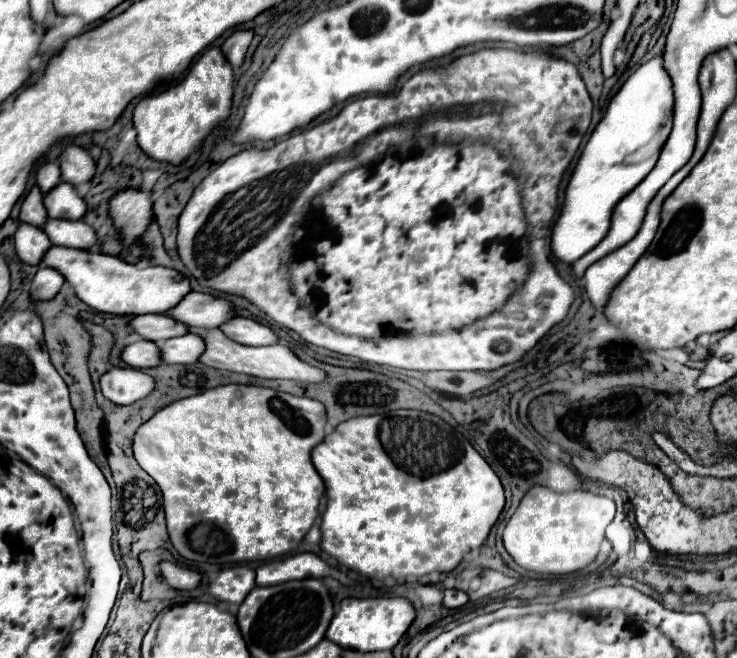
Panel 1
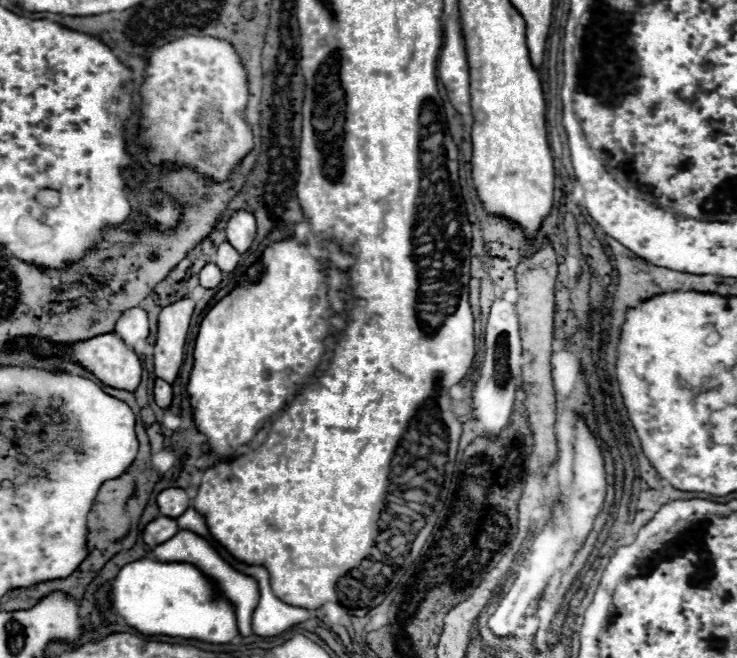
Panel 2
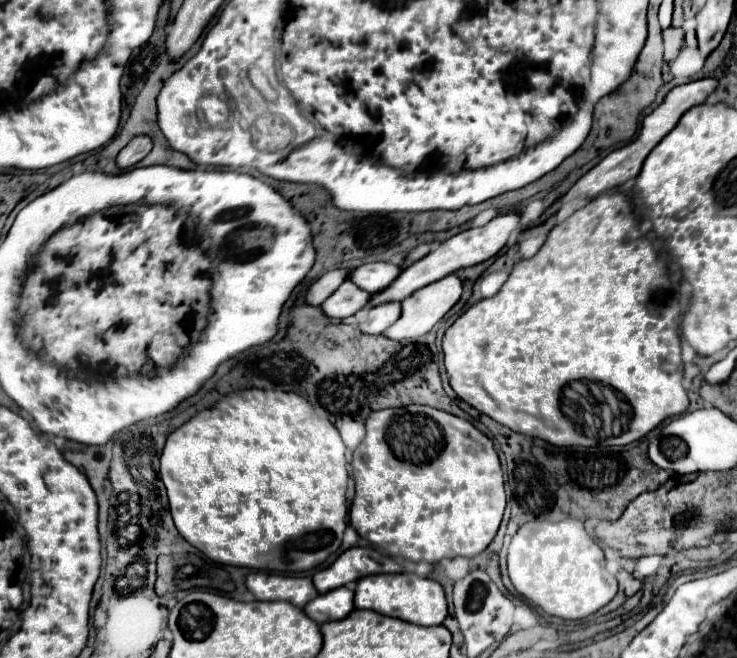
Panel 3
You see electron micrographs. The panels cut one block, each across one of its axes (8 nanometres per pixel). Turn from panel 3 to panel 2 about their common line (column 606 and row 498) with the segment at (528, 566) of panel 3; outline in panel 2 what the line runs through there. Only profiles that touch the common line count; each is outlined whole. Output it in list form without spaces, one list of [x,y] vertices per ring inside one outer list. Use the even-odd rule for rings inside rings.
[[[582,420],[576,422],[576,434],[574,436],[576,436],[576,440],[574,440],[574,482],[572,482],[570,510],[566,512],[564,506],[558,506],[554,510],[554,520],[534,538],[532,546],[528,548],[510,590],[500,600],[498,610],[488,620],[490,630],[494,634],[498,634],[498,636],[508,636],[508,634],[516,632],[516,628],[526,618],[526,608],[528,608],[530,600],[540,596],[542,590],[546,588],[548,578],[552,576],[552,572],[556,568],[556,556],[558,556],[564,540],[572,538],[574,544],[580,546],[586,540],[588,532],[592,530],[594,518],[596,518],[596,514],[600,512],[600,508],[604,504],[606,474],[604,474],[604,462],[602,462],[602,454],[600,454],[600,448],[596,444],[596,438],[590,434],[590,430],[586,428],[586,424]]]

